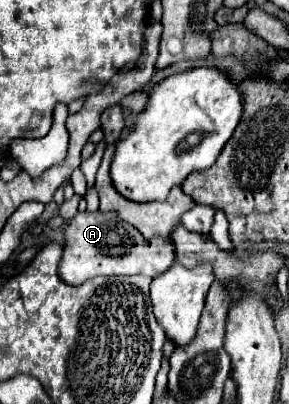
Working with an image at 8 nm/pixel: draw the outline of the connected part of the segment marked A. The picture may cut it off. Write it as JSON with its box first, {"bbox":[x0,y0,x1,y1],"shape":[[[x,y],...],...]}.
{"bbox":[58,213,174,285],"shape":[[[76,213],[64,229],[64,253],[58,265],[58,273],[68,285],[80,285],[96,275],[146,275],[156,277],[174,263],[174,245],[170,239],[152,237],[144,239],[142,233],[120,221],[116,213]]]}

